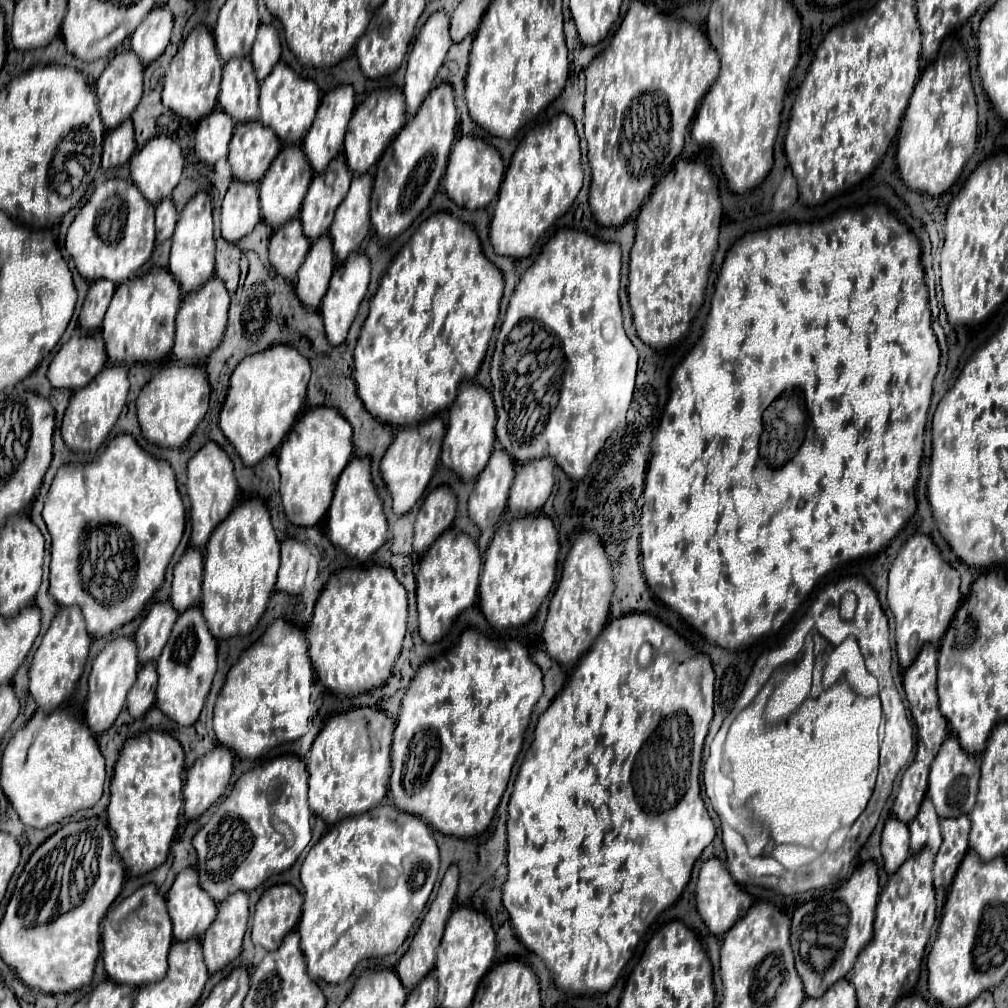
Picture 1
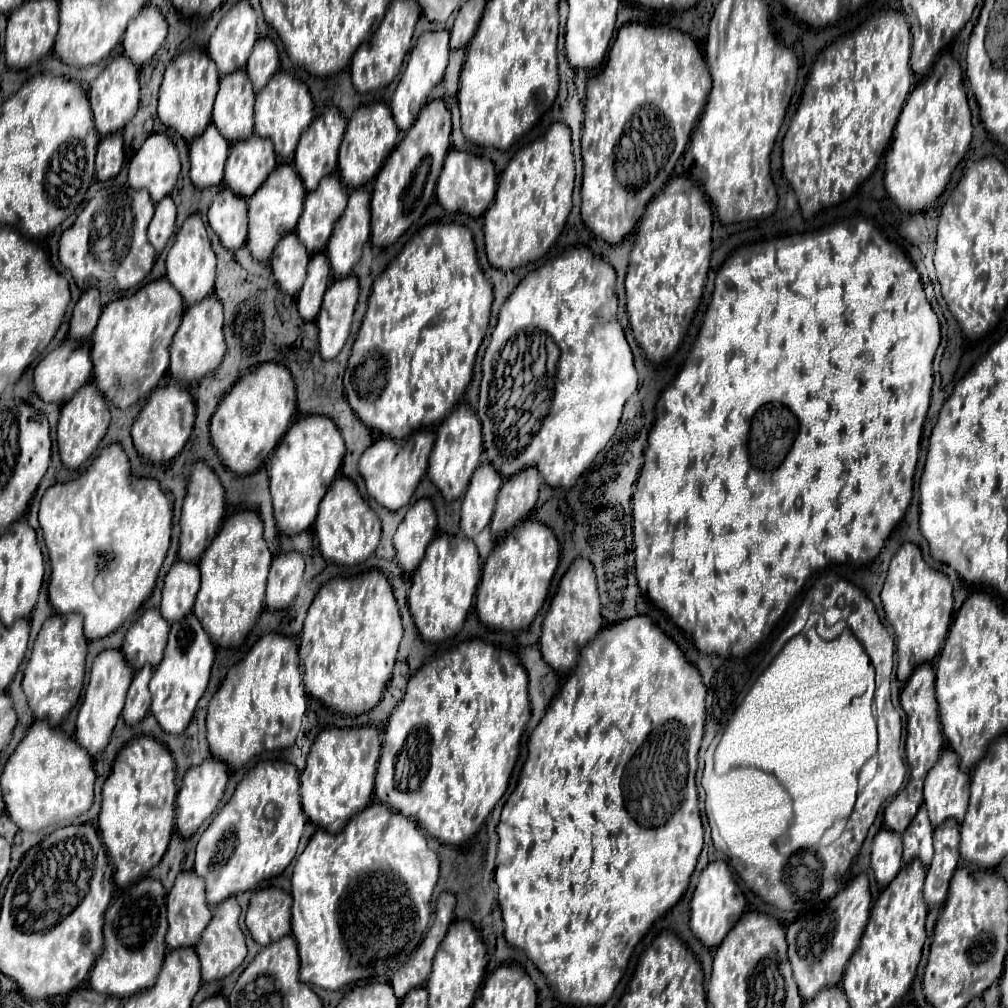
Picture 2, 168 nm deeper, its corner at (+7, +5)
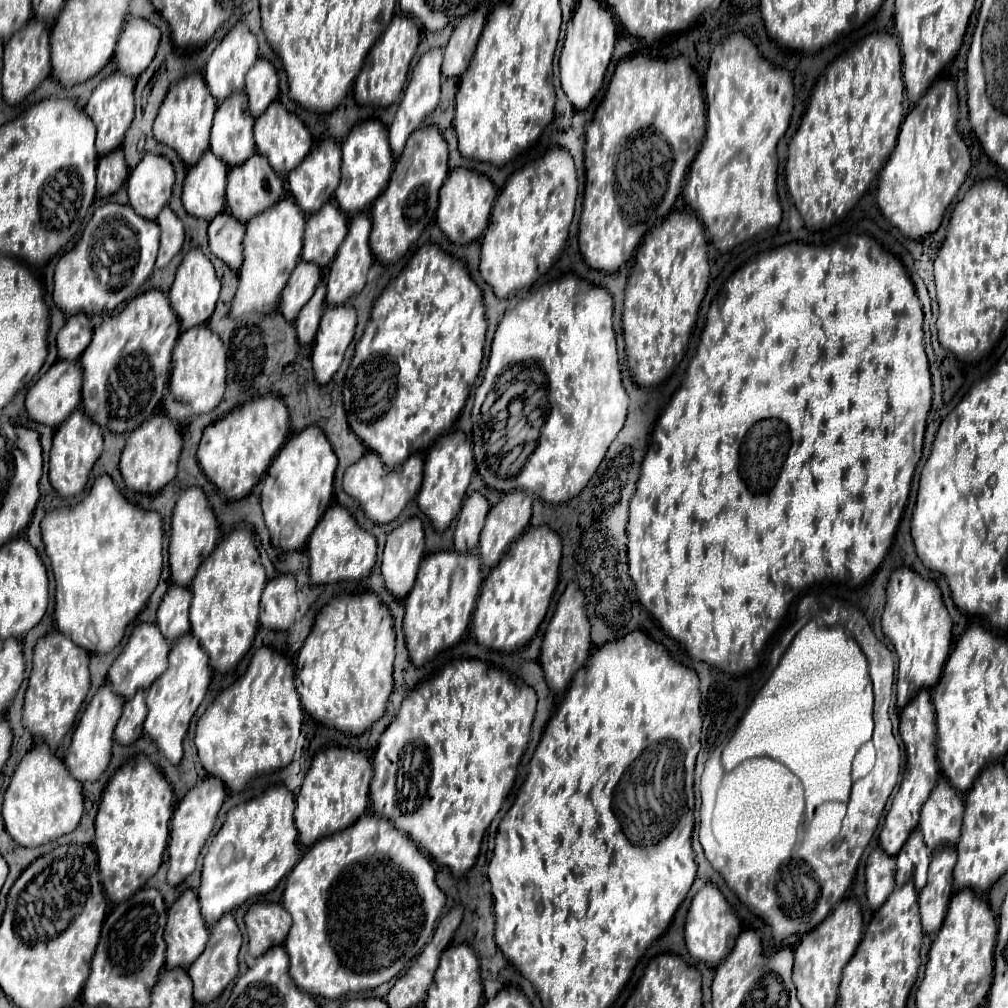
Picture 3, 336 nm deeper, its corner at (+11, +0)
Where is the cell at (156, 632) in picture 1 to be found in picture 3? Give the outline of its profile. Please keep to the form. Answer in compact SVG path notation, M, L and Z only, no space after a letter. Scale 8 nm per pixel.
M141 623L133 629L125 649L119 653L119 657L113 661L107 673L107 681L111 683L113 691L121 695L123 699L131 699L139 689L149 689L151 681L157 681L163 675L163 669L167 669L167 653L169 653L169 641L159 633L159 627L155 623Z

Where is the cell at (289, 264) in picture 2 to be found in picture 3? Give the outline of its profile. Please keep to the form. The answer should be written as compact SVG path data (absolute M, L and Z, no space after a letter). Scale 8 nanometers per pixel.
M299 261L295 271L291 273L291 279L283 291L283 299L279 305L279 313L287 321L297 319L303 305L313 297L317 285L319 285L319 279L321 279L321 269L315 263Z

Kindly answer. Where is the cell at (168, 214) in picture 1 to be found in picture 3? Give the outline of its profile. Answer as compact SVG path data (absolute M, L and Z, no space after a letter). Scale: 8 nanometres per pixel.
M163 207L163 211L157 217L157 225L161 229L161 245L159 245L159 257L155 267L163 269L181 251L185 243L185 229L181 219L175 217L175 213L171 213L169 207Z

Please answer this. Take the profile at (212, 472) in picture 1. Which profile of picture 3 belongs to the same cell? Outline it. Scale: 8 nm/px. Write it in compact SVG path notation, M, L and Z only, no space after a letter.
M187 489L179 495L175 509L173 509L173 521L171 521L171 537L169 537L169 563L171 563L171 583L189 587L199 565L211 555L219 539L219 527L217 519L205 499L205 493L201 489Z

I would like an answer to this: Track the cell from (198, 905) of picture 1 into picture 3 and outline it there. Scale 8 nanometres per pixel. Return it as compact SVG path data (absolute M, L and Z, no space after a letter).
M187 889L167 913L165 941L167 941L167 969L189 965L203 953L209 931L201 917L201 907L195 889Z

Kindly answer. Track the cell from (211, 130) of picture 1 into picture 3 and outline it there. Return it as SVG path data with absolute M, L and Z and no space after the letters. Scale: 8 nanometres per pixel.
M207 151L201 157L201 161L187 171L185 185L183 185L183 205L185 205L189 215L193 215L197 219L211 221L211 217L215 217L215 213L223 213L225 211L227 173L229 173L229 167L219 157L215 157L211 151Z

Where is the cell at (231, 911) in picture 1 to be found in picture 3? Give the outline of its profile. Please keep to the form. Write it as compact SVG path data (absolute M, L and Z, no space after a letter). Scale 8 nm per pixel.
M227 913L227 917L221 917L221 921L211 929L211 941L207 945L207 949L201 953L201 957L187 969L189 977L193 981L193 999L197 1003L211 1003L215 1001L223 989L237 977L239 973L239 949L241 949L241 931L233 919L231 913Z

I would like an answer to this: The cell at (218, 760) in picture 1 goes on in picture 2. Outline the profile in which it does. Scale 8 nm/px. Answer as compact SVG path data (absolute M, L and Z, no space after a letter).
M207 758L203 760L199 766L191 766L187 770L187 774L183 776L181 782L181 790L177 794L177 830L181 836L191 836L217 808L217 804L223 798L225 786L227 786L227 764L223 764L223 760L215 760L215 758Z

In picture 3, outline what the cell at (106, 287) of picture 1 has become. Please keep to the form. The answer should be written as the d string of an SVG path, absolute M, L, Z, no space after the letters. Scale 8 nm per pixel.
M77 313L67 319L63 329L57 333L57 353L61 361L77 361L87 349L93 335L93 327L85 313Z

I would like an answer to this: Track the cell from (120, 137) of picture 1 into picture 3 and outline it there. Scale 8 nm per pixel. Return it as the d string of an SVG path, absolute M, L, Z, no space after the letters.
M115 149L107 157L101 157L97 165L97 197L103 199L115 193L125 183L127 175L129 175L129 167L123 159L121 149Z

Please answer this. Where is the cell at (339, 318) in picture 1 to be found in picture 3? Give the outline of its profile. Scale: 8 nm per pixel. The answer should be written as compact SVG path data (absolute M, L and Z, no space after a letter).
M339 305L339 309L325 309L311 355L317 385L327 385L337 373L343 355L355 337L355 325L357 317L351 305Z

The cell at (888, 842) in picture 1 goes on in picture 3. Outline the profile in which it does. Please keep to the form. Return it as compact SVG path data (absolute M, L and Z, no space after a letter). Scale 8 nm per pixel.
M877 847L867 861L865 867L865 889L869 907L875 911L883 901L887 901L889 893L895 889L895 859L887 857L881 847Z

